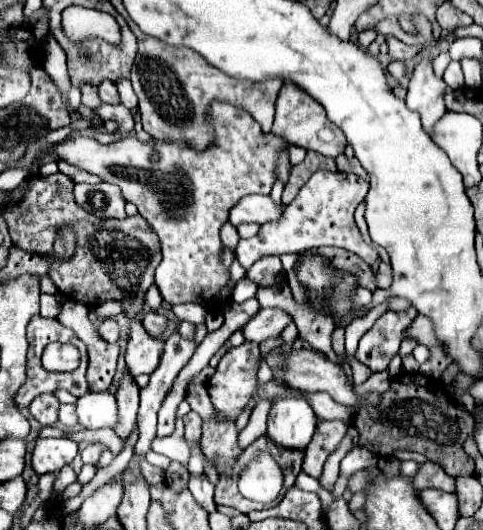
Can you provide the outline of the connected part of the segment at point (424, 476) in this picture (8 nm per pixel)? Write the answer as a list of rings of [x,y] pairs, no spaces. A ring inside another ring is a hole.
[[[426,462],[426,464],[420,464],[416,476],[412,478],[412,486],[416,490],[438,488],[438,490],[444,490],[444,492],[454,492],[454,478],[448,476],[438,464]]]

